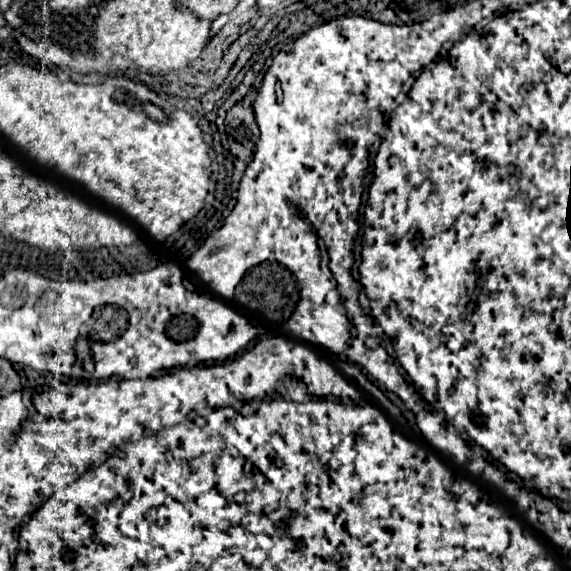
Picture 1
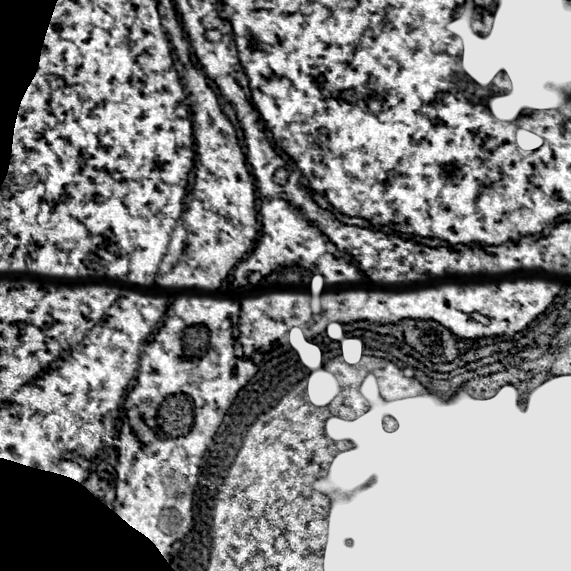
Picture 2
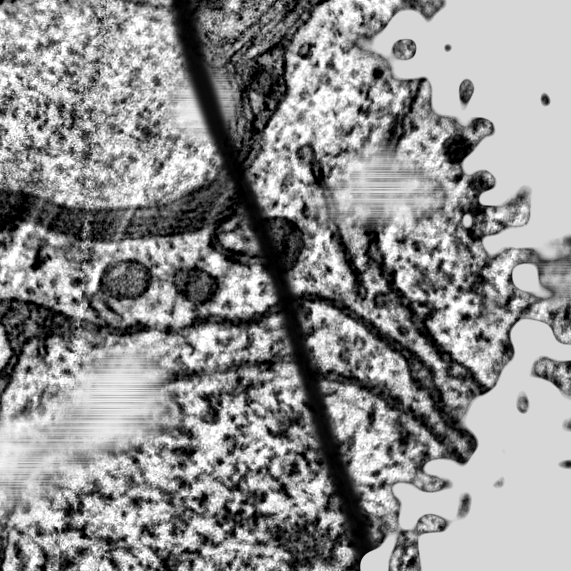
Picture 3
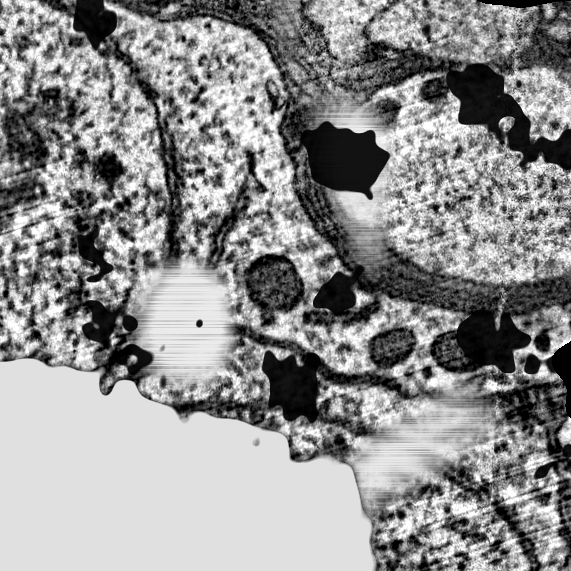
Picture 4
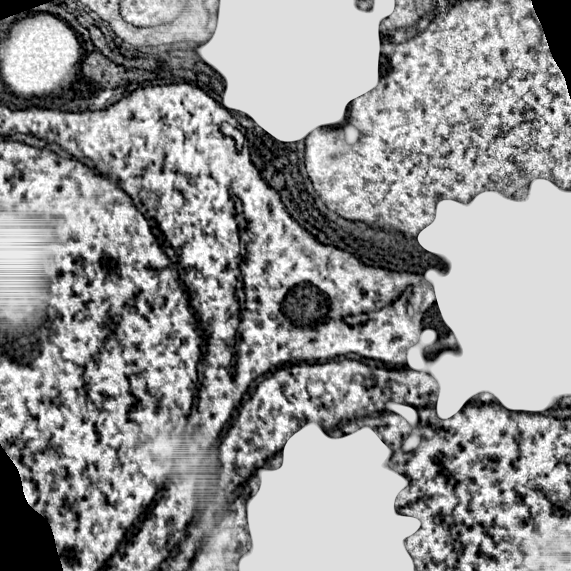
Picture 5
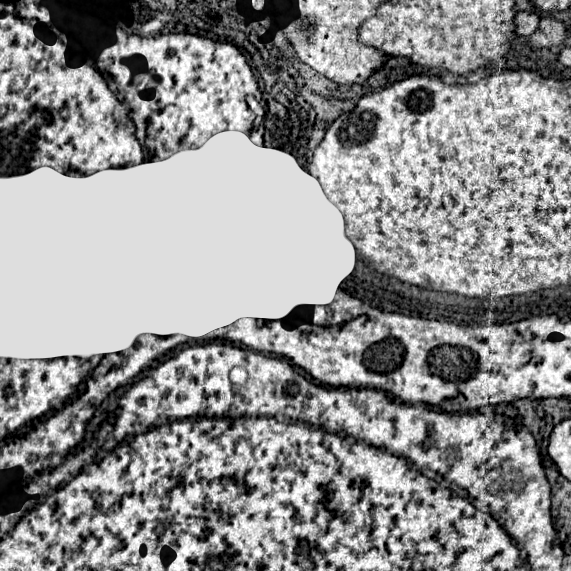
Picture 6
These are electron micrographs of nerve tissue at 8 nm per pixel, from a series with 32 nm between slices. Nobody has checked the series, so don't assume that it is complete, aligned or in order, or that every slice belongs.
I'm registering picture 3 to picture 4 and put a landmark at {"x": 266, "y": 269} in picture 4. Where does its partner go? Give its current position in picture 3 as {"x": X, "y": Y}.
{"x": 283, "y": 233}

